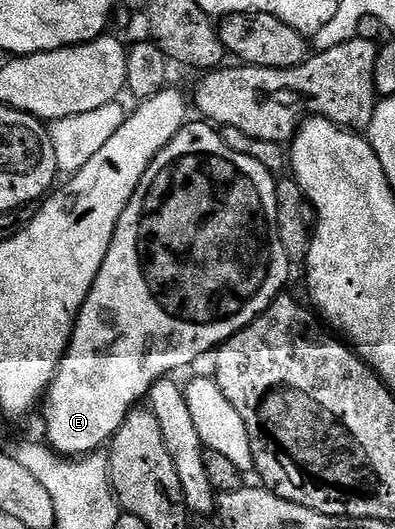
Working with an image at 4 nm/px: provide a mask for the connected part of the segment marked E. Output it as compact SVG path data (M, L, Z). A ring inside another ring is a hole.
M204 120L189 121L178 132L178 136L174 136L172 143L160 151L160 155L150 164L146 176L142 176L134 196L129 200L128 206L118 220L112 243L106 252L106 260L94 280L88 298L82 304L80 314L76 317L76 326L72 329L72 341L68 344L68 351L60 363L56 379L46 391L46 406L48 402L46 442L57 454L87 456L107 447L129 412L147 399L156 381L175 375L177 373L175 370L198 361L203 354L211 355L222 343L229 342L238 331L251 324L277 296L285 293L287 286L284 285L288 282L290 263L286 256L286 248L282 248L282 240L278 240L276 184L277 179L269 170L262 168L258 160L250 160L250 156L242 156L234 152L234 148L226 148L219 129Z

